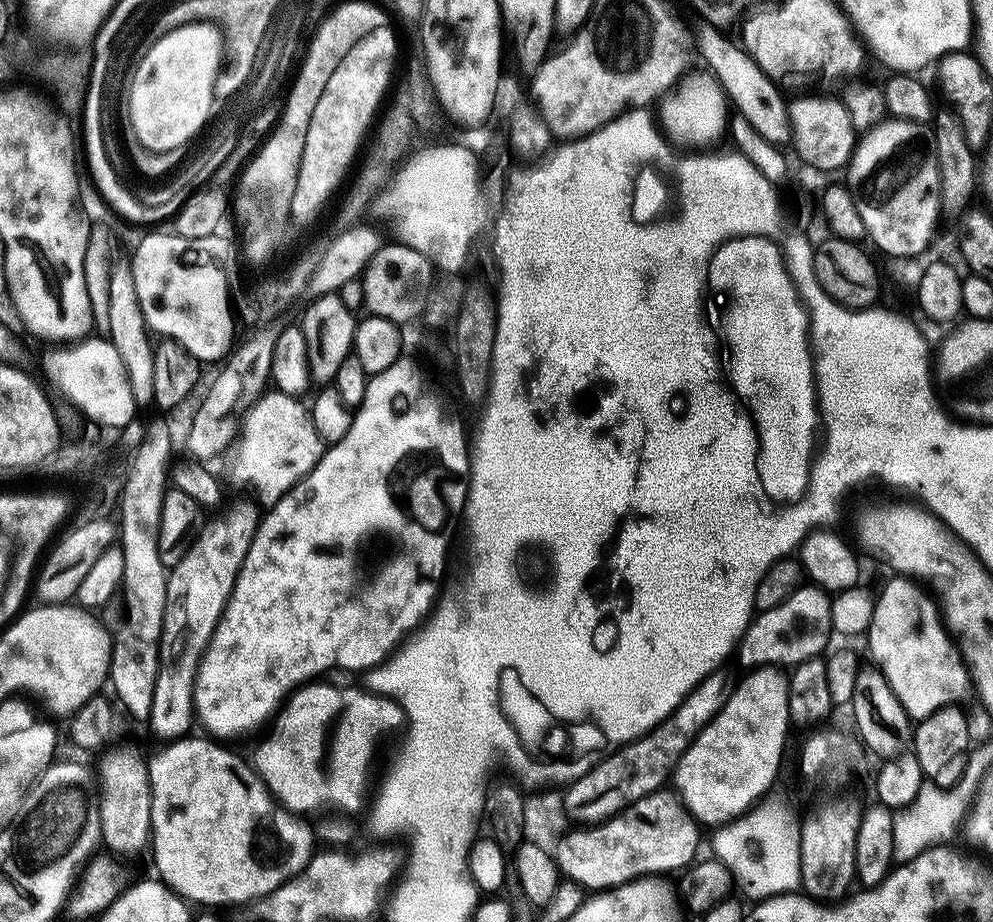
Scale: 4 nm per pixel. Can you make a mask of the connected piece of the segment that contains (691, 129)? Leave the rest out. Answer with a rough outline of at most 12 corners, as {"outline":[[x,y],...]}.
{"outline":[[689,71],[660,104],[673,145],[704,150],[729,127],[730,101],[711,72]]}

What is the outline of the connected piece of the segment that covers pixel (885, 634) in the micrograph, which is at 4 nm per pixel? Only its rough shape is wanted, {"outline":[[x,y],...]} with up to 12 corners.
{"outline":[[911,579],[875,597],[866,633],[909,721],[970,692],[935,599]]}

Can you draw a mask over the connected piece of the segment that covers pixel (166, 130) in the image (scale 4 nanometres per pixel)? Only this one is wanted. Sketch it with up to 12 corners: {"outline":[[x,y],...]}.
{"outline":[[207,23],[156,36],[135,65],[128,121],[150,151],[209,119],[222,67]]}

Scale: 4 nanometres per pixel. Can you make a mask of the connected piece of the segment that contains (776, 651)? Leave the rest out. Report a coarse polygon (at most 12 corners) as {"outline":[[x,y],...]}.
{"outline":[[801,586],[746,636],[757,665],[815,660],[834,636],[832,596]]}

